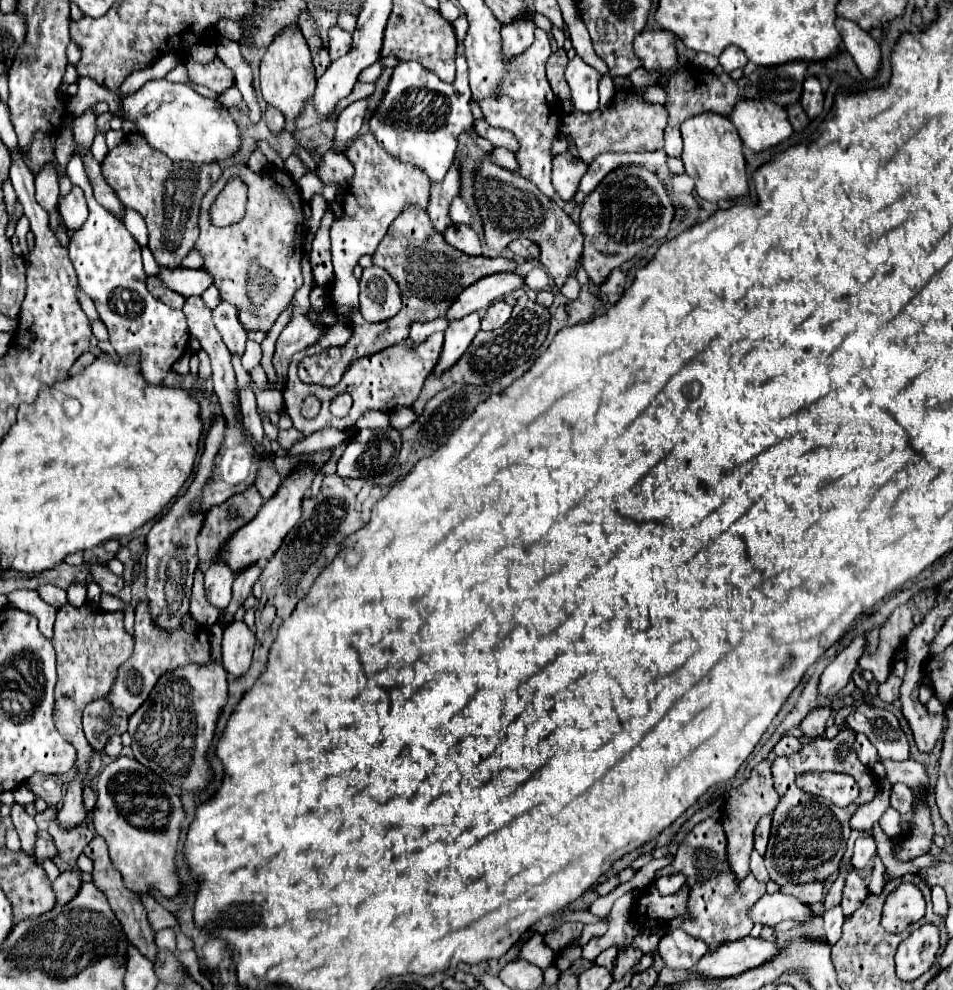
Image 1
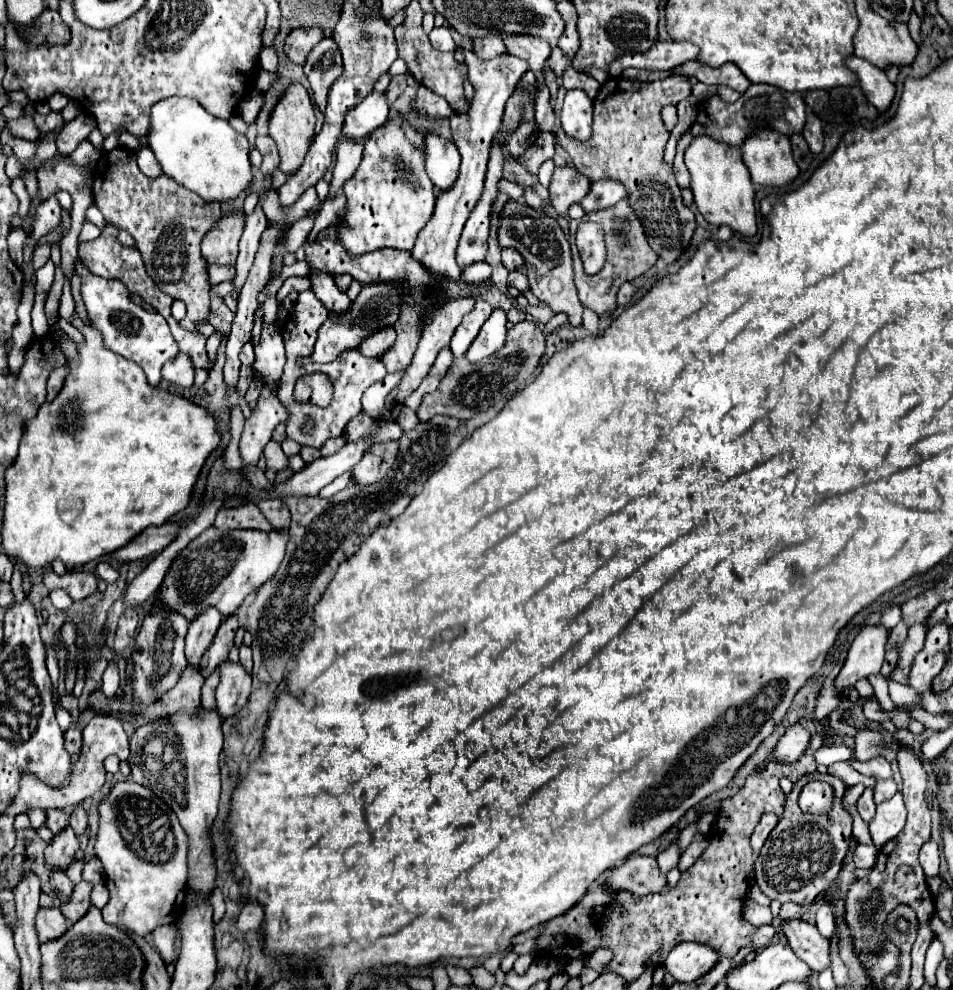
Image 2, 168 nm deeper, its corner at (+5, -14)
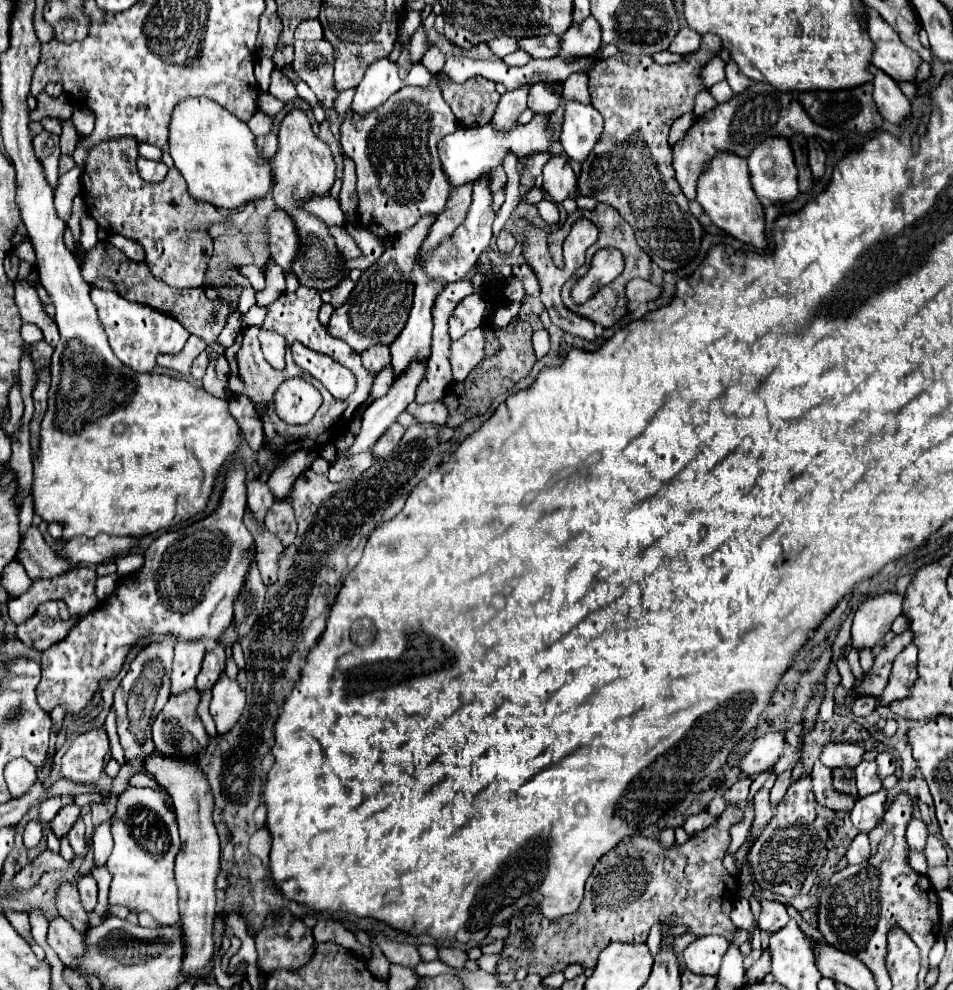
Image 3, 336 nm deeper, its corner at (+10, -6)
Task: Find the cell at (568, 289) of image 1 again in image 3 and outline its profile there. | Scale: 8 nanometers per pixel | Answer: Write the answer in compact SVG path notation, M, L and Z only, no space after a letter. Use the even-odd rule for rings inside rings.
M547 330L533 332L533 348L535 348L537 358L543 358L549 352L549 334L547 334Z

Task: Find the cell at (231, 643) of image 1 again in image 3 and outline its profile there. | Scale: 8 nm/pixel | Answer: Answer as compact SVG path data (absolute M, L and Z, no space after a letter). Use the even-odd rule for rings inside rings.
M227 674L217 680L213 686L213 700L211 700L211 716L217 724L217 732L229 732L235 722L239 720L245 708L245 690L239 686L237 680L231 680Z

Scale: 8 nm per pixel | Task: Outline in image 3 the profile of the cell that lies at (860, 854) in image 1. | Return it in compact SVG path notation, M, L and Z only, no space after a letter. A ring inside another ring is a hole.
M857 834L845 852L849 864L861 864L869 856L869 838L867 834Z

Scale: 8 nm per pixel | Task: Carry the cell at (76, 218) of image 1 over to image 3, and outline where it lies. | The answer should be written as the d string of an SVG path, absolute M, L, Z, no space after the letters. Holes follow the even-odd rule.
M85 212L81 216L81 246L83 250L91 250L97 242L97 222L91 220L91 216Z

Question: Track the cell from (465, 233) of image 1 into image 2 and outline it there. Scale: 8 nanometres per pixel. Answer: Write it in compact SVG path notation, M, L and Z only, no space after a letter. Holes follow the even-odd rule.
M478 262L478 264L472 264L466 274L462 272L462 280L464 282L482 282L482 280L490 279L492 276L492 268L486 264L486 262Z

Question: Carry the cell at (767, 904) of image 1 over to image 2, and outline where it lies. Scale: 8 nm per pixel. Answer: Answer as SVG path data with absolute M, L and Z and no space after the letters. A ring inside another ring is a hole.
M786 920L782 922L782 930L794 954L802 958L814 972L830 968L830 940L824 938L814 924L804 920Z

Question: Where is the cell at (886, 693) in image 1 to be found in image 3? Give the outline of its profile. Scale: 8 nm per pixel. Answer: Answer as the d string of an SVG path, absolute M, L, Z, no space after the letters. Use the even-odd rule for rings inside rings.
M859 696L853 702L853 714L855 716L867 716L875 710L875 698L873 696Z

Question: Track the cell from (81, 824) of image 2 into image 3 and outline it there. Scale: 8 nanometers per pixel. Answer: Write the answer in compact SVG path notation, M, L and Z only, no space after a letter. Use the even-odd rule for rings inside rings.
M79 818L79 820L73 824L73 828L69 830L67 840L69 840L71 848L75 850L75 856L81 856L81 854L87 852L87 842L85 842L85 824L83 824L81 818Z

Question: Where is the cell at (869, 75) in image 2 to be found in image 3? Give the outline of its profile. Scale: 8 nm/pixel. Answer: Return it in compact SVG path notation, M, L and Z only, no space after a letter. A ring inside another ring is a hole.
M869 66L869 72L873 74L873 100L881 112L881 116L887 122L901 124L903 118L909 116L911 104L907 96L899 90L897 82L887 76L881 70L875 70L875 66Z

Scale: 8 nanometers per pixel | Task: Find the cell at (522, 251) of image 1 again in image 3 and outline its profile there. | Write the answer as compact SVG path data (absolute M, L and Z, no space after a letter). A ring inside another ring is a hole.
M501 230L501 234L497 236L497 248L499 248L499 252L507 254L507 252L511 252L515 248L515 244L517 244L517 240L513 238L513 234Z

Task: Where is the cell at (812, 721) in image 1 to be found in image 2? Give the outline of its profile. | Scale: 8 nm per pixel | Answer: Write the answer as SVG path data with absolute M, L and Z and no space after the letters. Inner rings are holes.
M802 724L790 726L774 748L774 760L776 762L796 762L808 748L810 736L812 732L806 730Z

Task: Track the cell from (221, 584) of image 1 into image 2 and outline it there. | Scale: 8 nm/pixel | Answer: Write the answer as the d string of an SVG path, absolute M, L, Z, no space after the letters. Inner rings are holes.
M216 608L204 610L200 616L196 616L196 620L190 622L190 628L186 634L186 660L194 668L200 668L200 660L208 650L208 646L212 644L220 622L222 622L222 616Z

